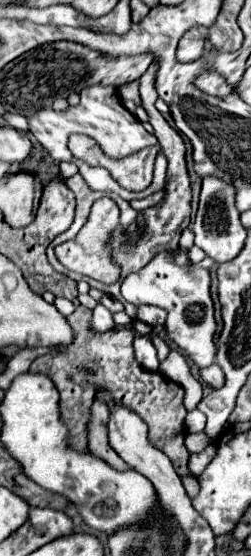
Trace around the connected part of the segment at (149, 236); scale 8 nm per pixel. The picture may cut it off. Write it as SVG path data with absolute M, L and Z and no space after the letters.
M152 61L150 69L148 69L148 71L144 73L144 77L140 79L140 95L142 95L142 105L144 105L144 109L148 111L150 123L152 123L152 127L154 127L154 131L156 131L156 137L158 137L158 141L160 141L160 147L162 147L162 151L164 151L164 155L166 155L166 159L168 159L166 195L164 195L164 199L162 199L158 205L154 205L154 207L150 207L150 209L144 209L144 211L134 211L122 197L118 197L116 193L108 193L108 197L112 197L112 199L118 203L120 211L122 211L122 223L120 223L118 233L114 235L114 241L112 241L114 259L116 259L116 263L122 267L122 277L120 277L118 283L106 285L106 283L94 281L94 279L90 279L90 277L82 277L80 273L72 273L72 275L70 275L70 277L76 279L76 281L84 279L84 281L90 283L90 287L96 287L96 289L104 291L106 295L112 295L112 297L120 299L120 303L124 305L124 309L126 309L126 313L128 313L130 319L144 321L144 323L148 323L148 325L152 325L152 327L164 325L164 321L166 321L166 311L160 309L160 307L152 307L152 305L132 305L132 303L128 303L128 301L122 299L122 295L120 295L120 285L122 285L122 281L126 279L128 273L142 269L142 267L144 267L154 255L158 255L160 251L170 251L172 248L173 250L179 248L179 239L182 235L182 223L184 223L184 219L186 219L186 225L190 223L190 199L192 199L190 179L188 179L186 159L184 159L184 155L186 155L186 145L184 145L184 139L180 137L180 133L178 133L174 127L170 127L168 121L160 115L160 111L154 107L154 103L156 103L156 99L158 99L158 93L156 93L156 89L154 89L154 79L156 79L156 63Z

